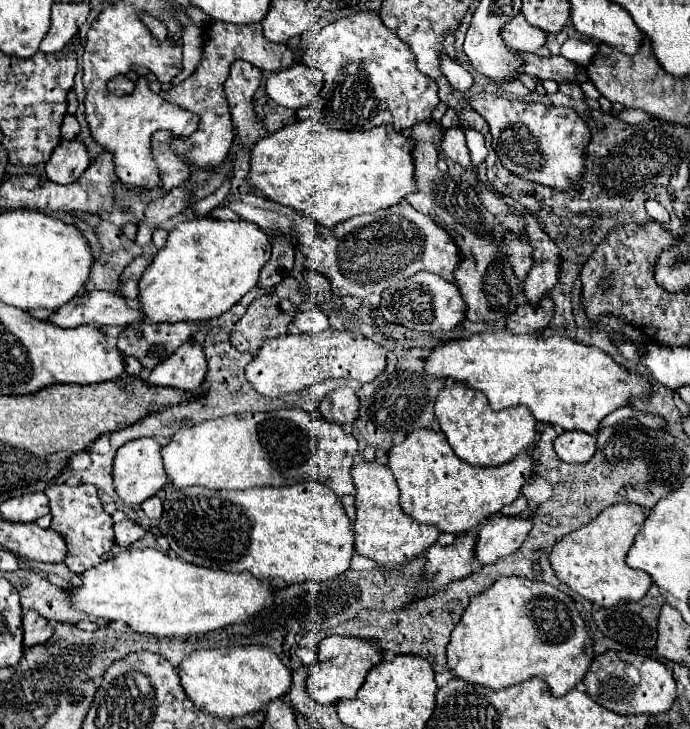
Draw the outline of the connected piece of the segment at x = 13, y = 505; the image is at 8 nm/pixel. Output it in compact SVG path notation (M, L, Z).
M31 493L13 497L1 503L1 519L17 521L17 523L31 523L49 513L45 493Z

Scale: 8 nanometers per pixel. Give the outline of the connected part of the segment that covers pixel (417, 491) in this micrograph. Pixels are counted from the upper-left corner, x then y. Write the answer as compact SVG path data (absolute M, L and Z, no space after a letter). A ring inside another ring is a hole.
M419 429L389 451L389 467L401 491L401 507L419 523L439 527L443 533L463 533L479 527L487 517L513 503L531 477L537 459L531 449L519 453L511 463L499 467L475 467L457 459L441 431Z

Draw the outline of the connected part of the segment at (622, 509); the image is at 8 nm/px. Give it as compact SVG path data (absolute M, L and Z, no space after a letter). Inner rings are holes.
M619 503L607 507L591 523L555 543L549 559L557 579L599 607L643 599L651 587L651 577L645 571L631 569L625 563L625 557L645 519L647 513L643 513L635 503Z

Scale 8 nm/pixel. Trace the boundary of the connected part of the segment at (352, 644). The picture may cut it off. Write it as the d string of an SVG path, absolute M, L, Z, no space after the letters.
M331 635L319 643L317 659L308 667L307 692L319 705L335 705L341 699L351 699L363 685L369 669L381 663L381 659L383 659L381 651L373 643L367 643L365 639Z

